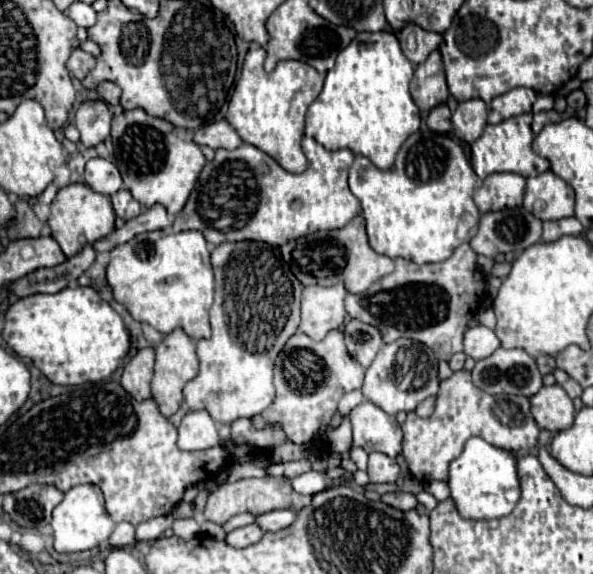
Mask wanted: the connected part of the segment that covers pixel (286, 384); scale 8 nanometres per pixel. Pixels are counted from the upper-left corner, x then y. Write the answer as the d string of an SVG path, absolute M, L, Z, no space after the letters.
M302 331L294 333L280 351L274 367L276 397L270 407L254 417L256 427L264 423L280 423L284 433L294 443L310 443L318 437L322 425L330 423L338 409L338 401L344 393L360 389L364 379L364 367L348 355L344 347L342 331L330 331L322 341L314 341Z

